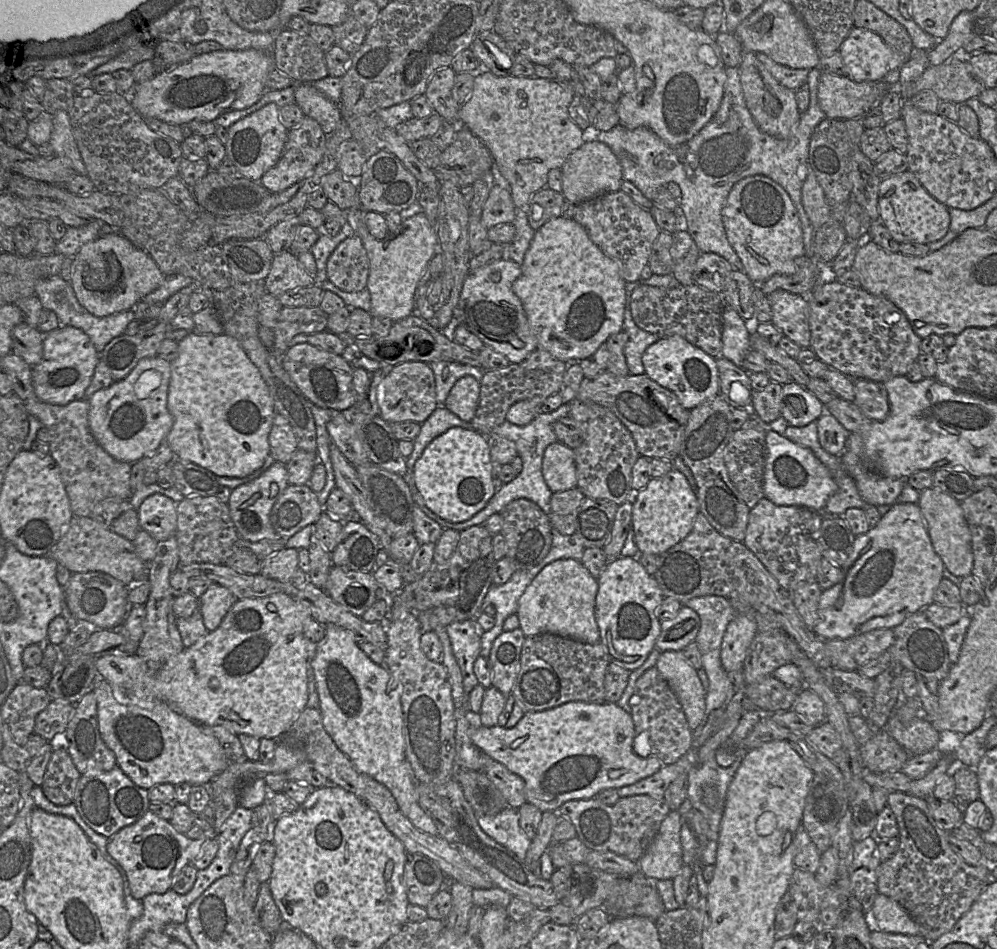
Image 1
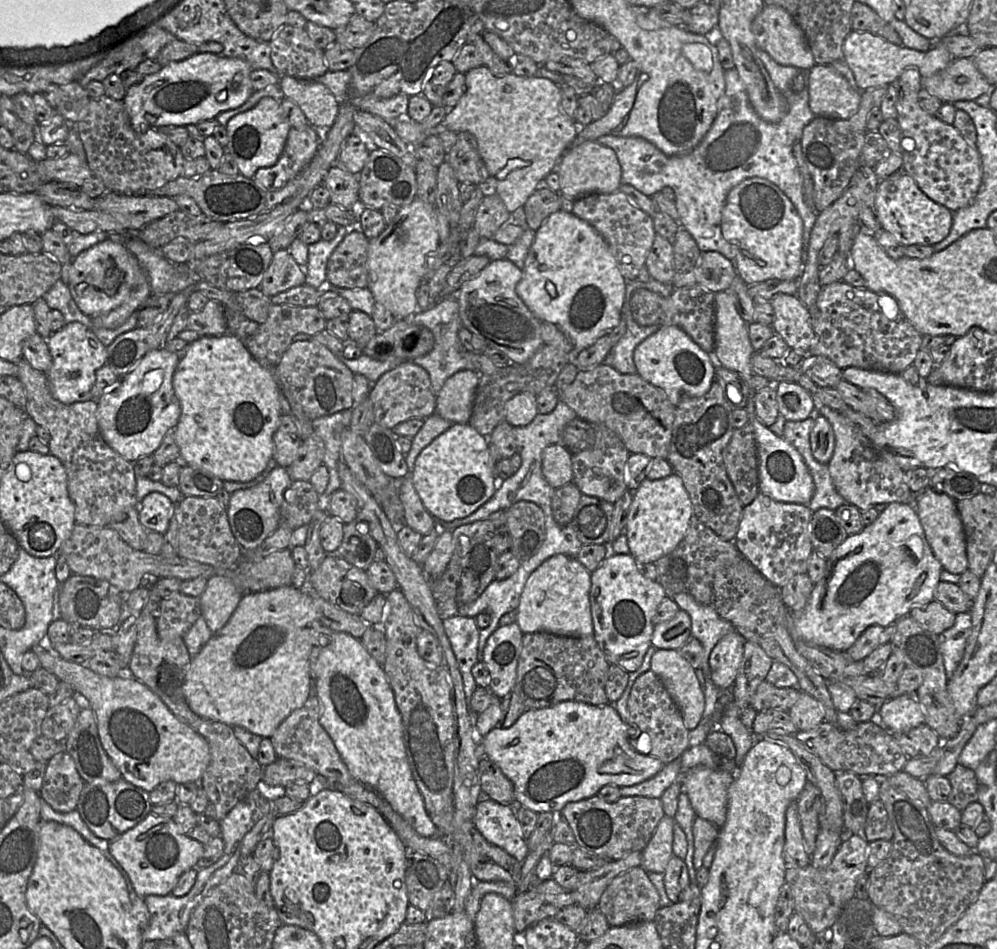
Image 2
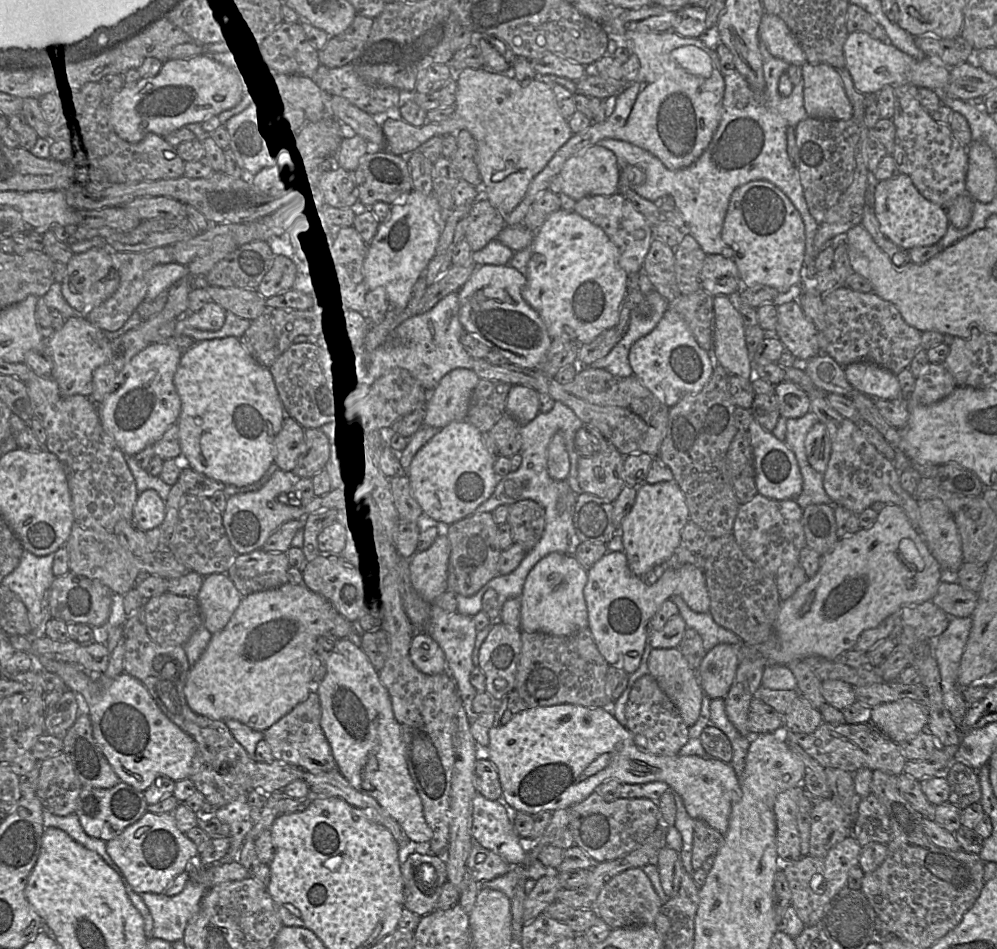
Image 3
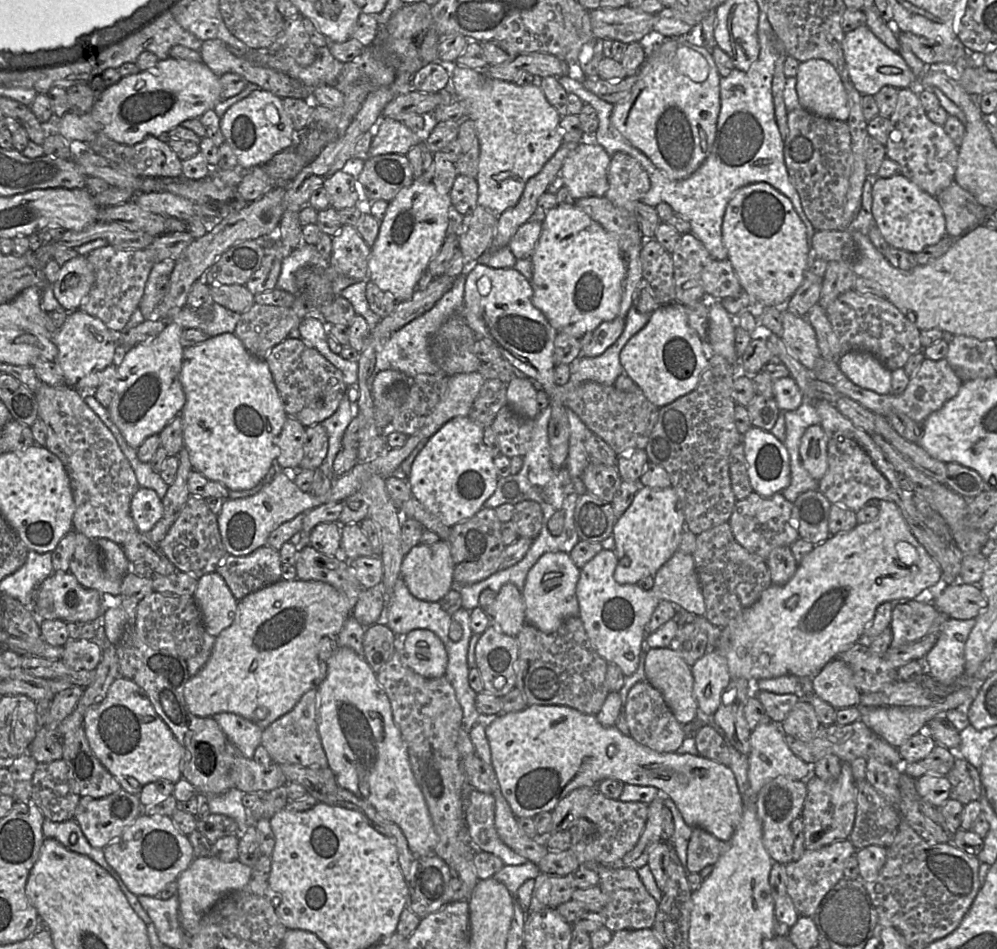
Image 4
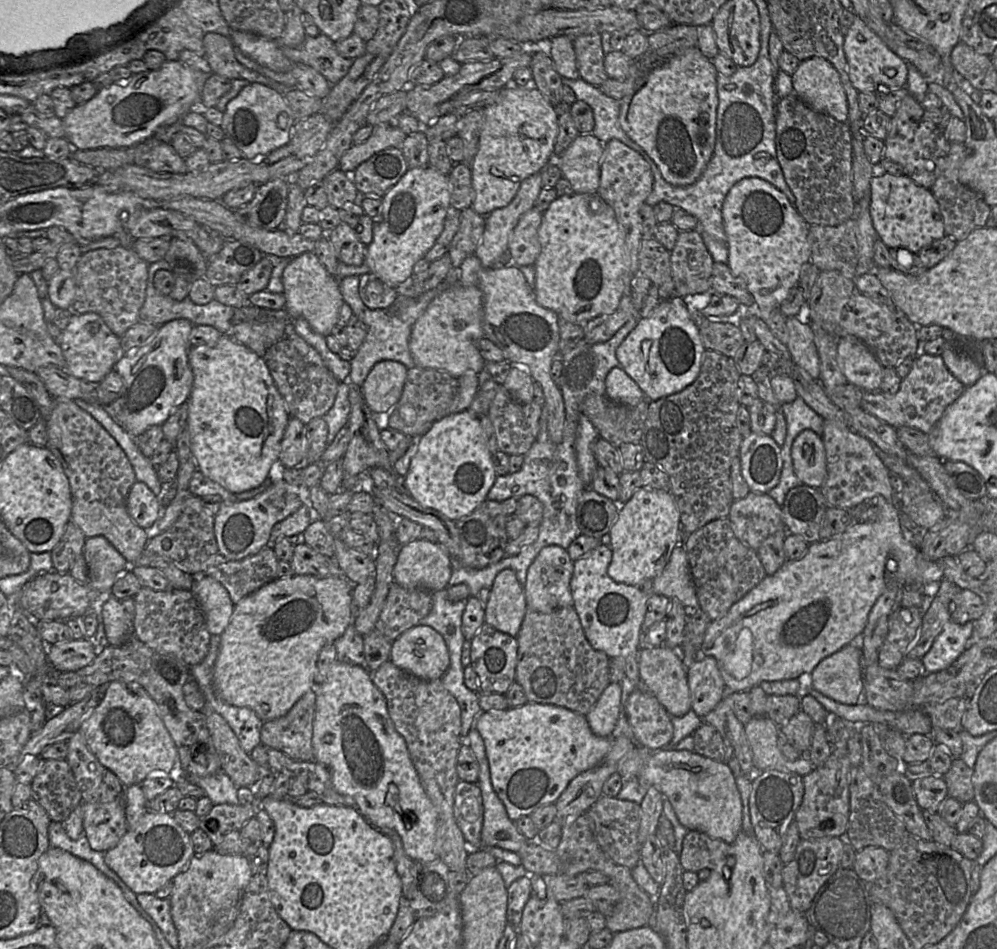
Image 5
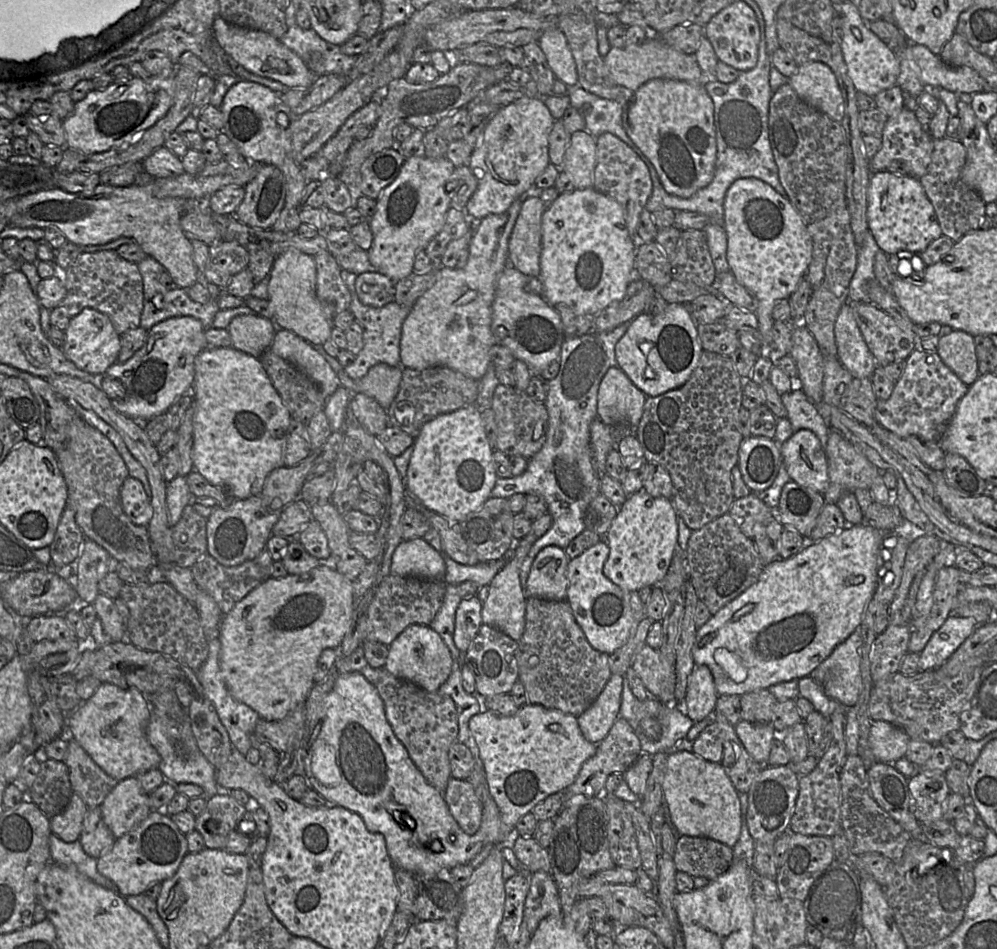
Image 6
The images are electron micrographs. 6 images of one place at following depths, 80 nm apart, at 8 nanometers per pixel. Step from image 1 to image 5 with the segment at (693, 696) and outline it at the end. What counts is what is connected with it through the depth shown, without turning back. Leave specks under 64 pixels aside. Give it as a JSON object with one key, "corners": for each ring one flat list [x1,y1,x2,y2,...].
{"corners":[[647,646,640,650,638,667,641,681,647,690,657,698,670,715,681,717,691,710,687,668,679,656,679,650,675,651,665,646]]}

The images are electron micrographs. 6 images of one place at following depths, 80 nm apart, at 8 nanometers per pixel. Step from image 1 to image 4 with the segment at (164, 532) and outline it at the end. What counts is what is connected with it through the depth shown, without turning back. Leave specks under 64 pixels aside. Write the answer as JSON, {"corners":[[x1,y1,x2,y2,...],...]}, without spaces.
{"corners":[[139,487,132,497,130,511,138,531,147,533,163,517,162,499,155,490]]}

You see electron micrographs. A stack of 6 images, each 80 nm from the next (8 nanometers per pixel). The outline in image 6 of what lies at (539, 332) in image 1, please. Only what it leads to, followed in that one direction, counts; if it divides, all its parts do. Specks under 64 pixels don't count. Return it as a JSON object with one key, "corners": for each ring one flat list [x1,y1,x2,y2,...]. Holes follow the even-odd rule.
{"corners":[[594,187,574,189,571,192,561,193,543,213,541,233,542,249,538,279,540,280,543,288,542,296,550,305,555,306,557,304,563,304,569,307,576,314,582,316,596,316,609,305,619,302,624,297,628,284,635,276,635,257,639,242,635,241,635,239,629,234,623,208,615,199,597,191],[585,204,594,204,594,211,591,212,586,209]]}

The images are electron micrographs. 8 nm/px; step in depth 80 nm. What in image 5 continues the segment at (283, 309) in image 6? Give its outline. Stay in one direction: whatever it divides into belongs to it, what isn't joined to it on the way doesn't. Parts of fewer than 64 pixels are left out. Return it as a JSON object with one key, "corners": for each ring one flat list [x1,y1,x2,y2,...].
{"corners":[[307,252,290,259,283,272,282,282,288,317,292,321,303,317,315,332,325,337,330,335,333,327,337,325,339,310,344,303,339,280,327,272,313,252]]}

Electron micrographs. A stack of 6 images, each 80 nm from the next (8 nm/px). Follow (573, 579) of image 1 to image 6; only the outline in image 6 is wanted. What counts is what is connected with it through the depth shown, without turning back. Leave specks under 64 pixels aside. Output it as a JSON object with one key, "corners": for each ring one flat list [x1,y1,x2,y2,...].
{"corners":[[542,548,537,553,526,580,526,597,566,601,567,566,570,560,562,548]]}

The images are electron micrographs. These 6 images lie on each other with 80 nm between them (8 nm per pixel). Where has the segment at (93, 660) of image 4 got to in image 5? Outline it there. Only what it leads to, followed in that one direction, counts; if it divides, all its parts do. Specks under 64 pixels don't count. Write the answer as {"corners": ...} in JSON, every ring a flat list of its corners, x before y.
{"corners":[[71,639,48,645,47,660,57,672,76,672,96,658,89,639]]}

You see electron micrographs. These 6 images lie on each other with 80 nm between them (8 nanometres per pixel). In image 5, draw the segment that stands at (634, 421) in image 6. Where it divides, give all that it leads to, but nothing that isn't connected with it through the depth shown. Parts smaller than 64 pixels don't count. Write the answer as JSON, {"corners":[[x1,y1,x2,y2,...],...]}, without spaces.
{"corners":[[620,367,612,368,605,378,605,396,612,402,635,407,645,395,639,386]]}

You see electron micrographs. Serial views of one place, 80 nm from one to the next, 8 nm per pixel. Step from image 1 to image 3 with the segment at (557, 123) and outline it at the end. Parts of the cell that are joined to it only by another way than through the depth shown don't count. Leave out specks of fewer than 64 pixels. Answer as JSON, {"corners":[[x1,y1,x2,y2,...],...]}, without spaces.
{"corners":[[465,68,459,72,457,84,455,111,444,121,426,122,423,126,416,127,404,120,386,119,381,126,385,137,384,150,407,157,434,136,467,130,477,144,475,162,482,179,481,195,506,216,522,201,532,179,546,167,573,132,568,125,568,119,562,116,558,108,551,86,545,82,533,79,528,85,522,85,512,74,495,73,487,68]]}

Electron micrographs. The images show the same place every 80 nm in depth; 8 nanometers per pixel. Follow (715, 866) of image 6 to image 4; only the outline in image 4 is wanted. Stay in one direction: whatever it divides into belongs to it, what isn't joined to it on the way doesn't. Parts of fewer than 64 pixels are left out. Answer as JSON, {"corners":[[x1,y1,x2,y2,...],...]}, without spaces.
{"corners":[[693,828,687,846,687,871,699,873,704,867,714,865,724,853,726,842,702,828]]}

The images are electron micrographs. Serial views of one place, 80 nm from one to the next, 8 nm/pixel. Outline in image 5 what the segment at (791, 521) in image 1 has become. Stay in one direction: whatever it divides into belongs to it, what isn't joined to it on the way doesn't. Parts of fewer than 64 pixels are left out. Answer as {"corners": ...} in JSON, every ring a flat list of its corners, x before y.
{"corners":[[750,491,745,498,734,499,728,518,735,536,755,551,770,535,786,531,781,506,768,494]]}

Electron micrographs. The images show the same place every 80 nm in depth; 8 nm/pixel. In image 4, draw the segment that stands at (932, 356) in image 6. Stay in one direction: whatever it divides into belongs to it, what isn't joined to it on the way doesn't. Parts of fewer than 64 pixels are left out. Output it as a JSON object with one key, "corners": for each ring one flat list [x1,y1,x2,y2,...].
{"corners":[[822,357,818,358,811,372,817,380,833,386,840,394,856,401,874,414,886,417,891,413,903,413,920,425,931,413,938,411,947,401,954,398,963,383,946,359,934,361,925,358,917,373,910,379,905,391,897,396,877,394,855,385,843,374,838,363]]}

